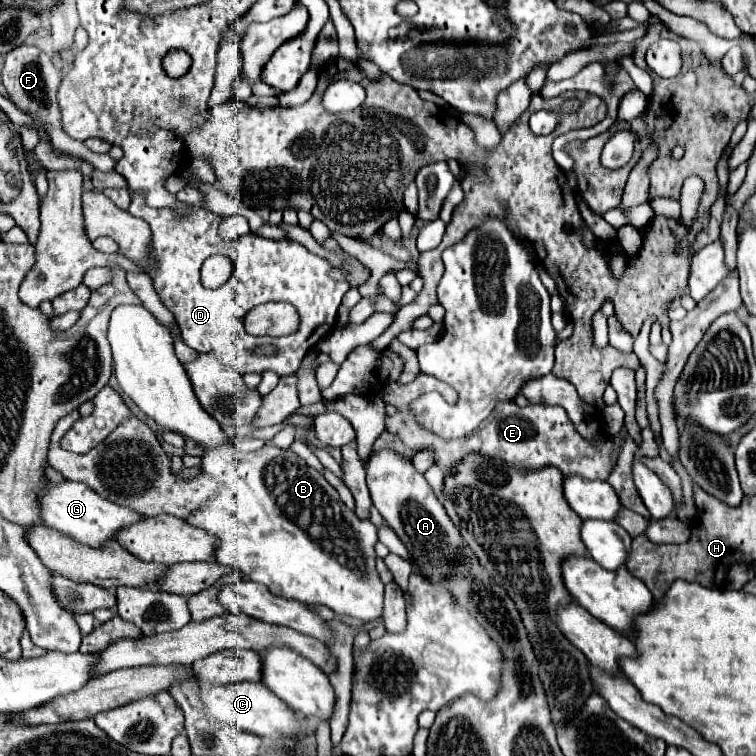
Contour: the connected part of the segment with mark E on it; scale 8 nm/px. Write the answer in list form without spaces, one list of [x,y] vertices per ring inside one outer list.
[[[423,372],[417,374],[417,378],[409,384],[397,384],[397,382],[385,384],[383,400],[397,406],[397,414],[385,418],[385,430],[399,436],[401,442],[413,452],[433,450],[435,464],[445,472],[451,472],[451,468],[461,460],[465,460],[465,456],[469,454],[479,454],[483,458],[497,458],[517,470],[539,470],[545,466],[555,466],[565,476],[583,476],[587,480],[607,480],[609,472],[615,468],[611,460],[613,436],[607,436],[605,440],[601,440],[601,444],[593,444],[593,440],[581,438],[581,434],[573,428],[571,420],[567,418],[567,412],[559,406],[529,404],[525,408],[519,408],[515,402],[497,404],[493,416],[489,416],[489,420],[469,438],[461,438],[453,442],[439,440],[437,436],[417,428],[415,424],[411,426],[411,418],[407,414],[409,404],[425,392],[439,392],[447,402],[455,402],[455,392],[453,388],[449,388],[449,384],[441,384],[441,380],[433,380],[433,376],[425,376]]]

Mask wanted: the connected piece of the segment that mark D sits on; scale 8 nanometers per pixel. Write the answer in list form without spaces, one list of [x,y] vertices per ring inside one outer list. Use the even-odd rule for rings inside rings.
[[[193,188],[179,190],[177,200],[189,206],[189,216],[179,218],[175,216],[173,208],[149,208],[141,196],[133,196],[129,214],[145,220],[151,228],[149,248],[155,268],[149,270],[149,276],[161,302],[173,312],[181,328],[183,342],[195,352],[213,350],[227,366],[233,366],[241,374],[263,374],[267,370],[275,372],[277,376],[295,374],[307,350],[317,348],[317,344],[329,332],[333,332],[333,322],[337,320],[337,310],[341,298],[349,290],[349,284],[333,280],[329,276],[329,260],[309,252],[295,240],[269,240],[255,234],[247,234],[231,242],[219,238],[217,228],[223,216],[203,210],[201,198]],[[211,254],[223,254],[233,262],[231,278],[217,290],[207,290],[199,280],[199,268]],[[265,302],[289,302],[295,306],[301,316],[301,328],[279,338],[247,334],[243,324],[245,314]],[[261,344],[275,344],[279,348],[277,356],[255,356],[253,348]]]

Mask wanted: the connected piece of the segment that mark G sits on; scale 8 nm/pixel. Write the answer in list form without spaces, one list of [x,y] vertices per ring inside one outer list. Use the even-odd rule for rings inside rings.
[[[61,482],[57,486],[47,484],[45,492],[39,496],[41,500],[41,516],[49,528],[55,528],[67,536],[73,536],[77,542],[93,546],[93,548],[103,548],[109,540],[117,538],[119,530],[141,522],[141,514],[133,512],[131,508],[111,504],[109,500],[97,496],[87,484],[81,482]]]

